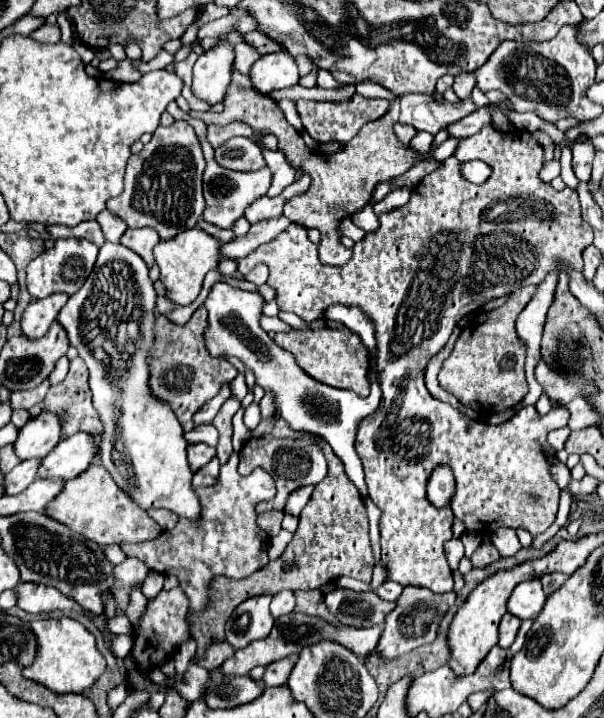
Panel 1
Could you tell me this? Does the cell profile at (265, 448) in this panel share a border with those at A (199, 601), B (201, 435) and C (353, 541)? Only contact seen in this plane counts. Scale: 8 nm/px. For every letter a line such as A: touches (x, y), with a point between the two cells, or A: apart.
A: touches (250, 473)
B: apart
C: touches (325, 459)

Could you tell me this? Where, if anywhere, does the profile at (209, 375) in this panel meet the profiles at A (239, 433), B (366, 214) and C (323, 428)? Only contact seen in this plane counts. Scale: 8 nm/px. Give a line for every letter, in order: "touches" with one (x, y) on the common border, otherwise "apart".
A: apart
B: apart
C: touches (202, 336)

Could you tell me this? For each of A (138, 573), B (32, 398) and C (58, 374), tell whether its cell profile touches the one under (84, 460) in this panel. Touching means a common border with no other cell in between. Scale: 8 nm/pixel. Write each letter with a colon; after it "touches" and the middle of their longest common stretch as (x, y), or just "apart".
A: apart
B: apart
C: apart

